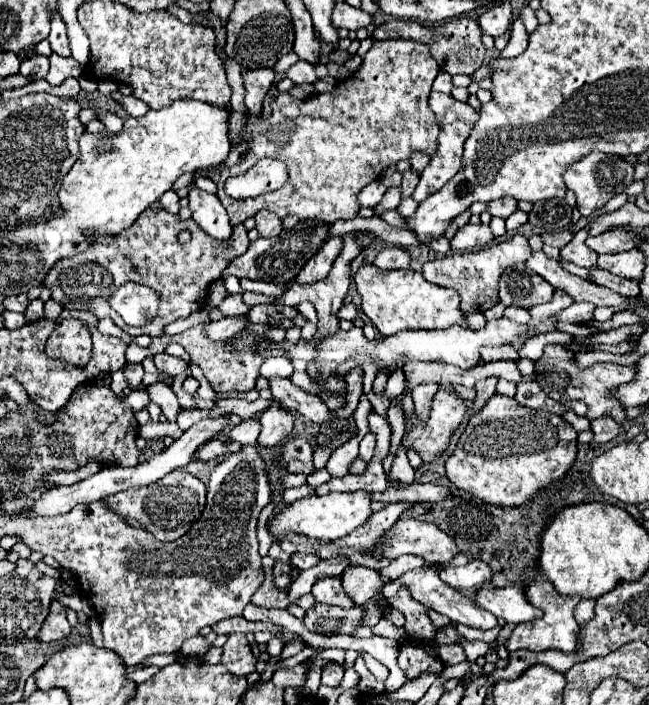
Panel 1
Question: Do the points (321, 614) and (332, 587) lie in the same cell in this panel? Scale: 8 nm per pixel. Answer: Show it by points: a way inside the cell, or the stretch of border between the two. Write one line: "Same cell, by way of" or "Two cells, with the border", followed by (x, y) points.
Two cells, with the border (317, 602), (320, 602), (321, 604), (340, 606), (341, 608), (346, 609), (352, 608), (353, 602)

